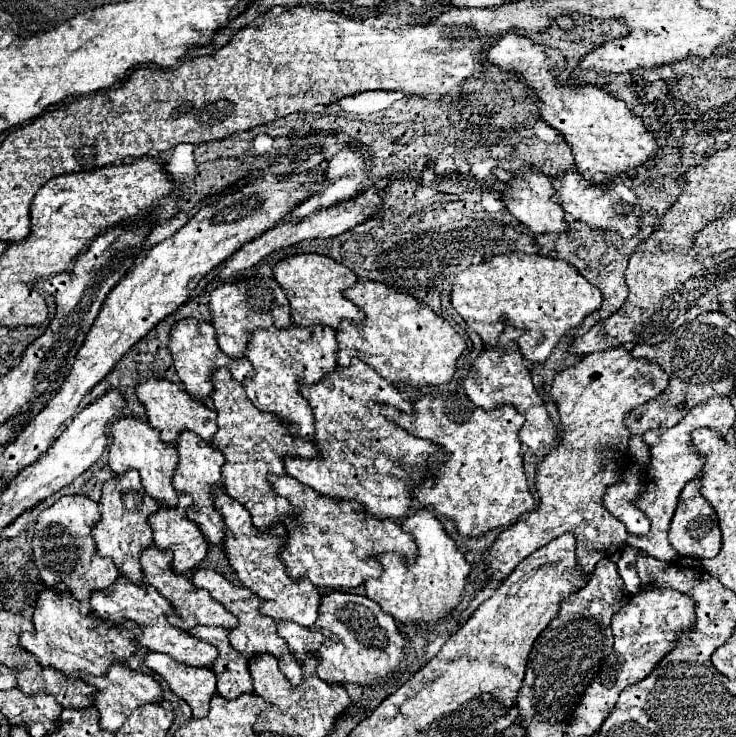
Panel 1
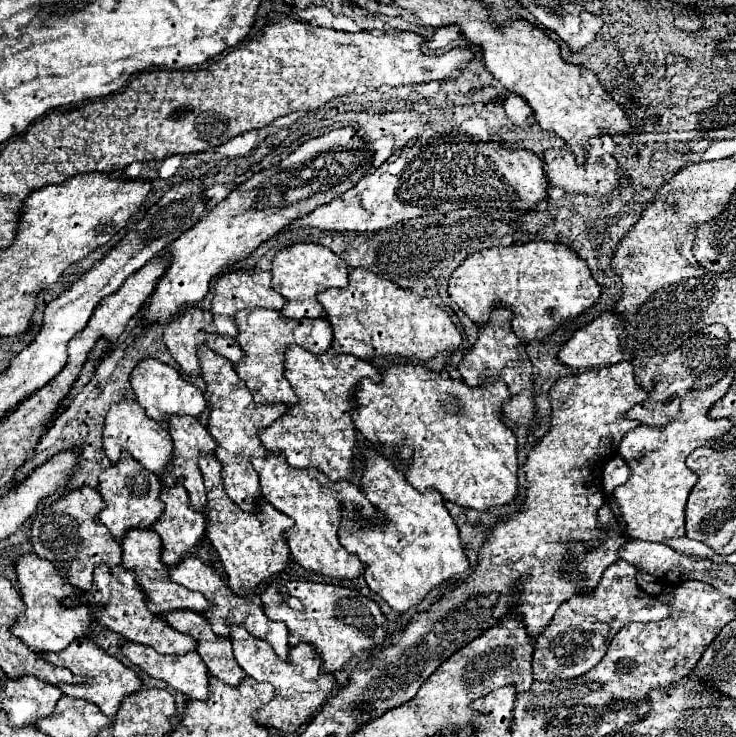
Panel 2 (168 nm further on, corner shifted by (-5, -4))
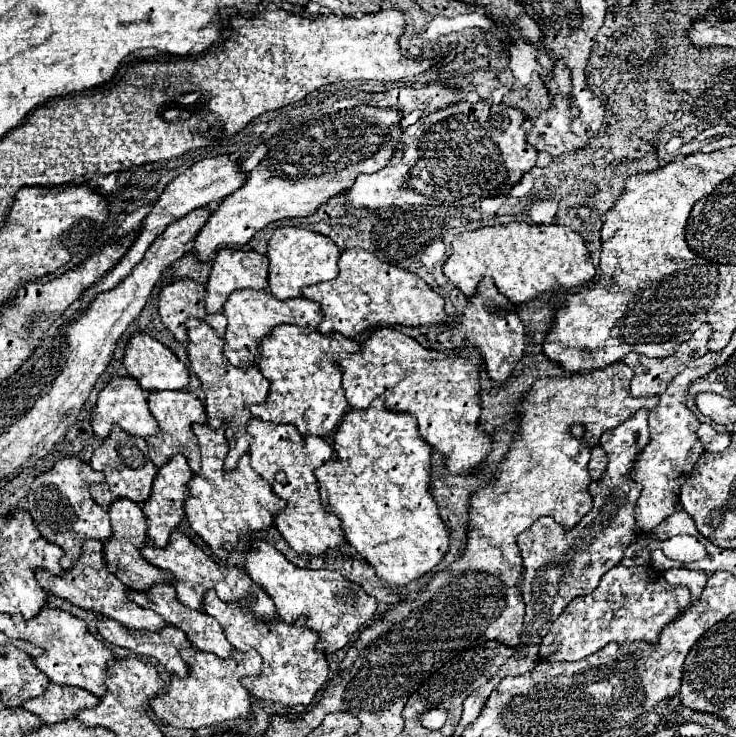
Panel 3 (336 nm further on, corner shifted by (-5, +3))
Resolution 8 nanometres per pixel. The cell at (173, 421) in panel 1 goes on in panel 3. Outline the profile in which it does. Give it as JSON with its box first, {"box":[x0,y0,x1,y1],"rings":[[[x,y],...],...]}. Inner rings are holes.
{"box":[123,333,189,391],"rings":[[[135,333],[131,335],[131,339],[127,341],[125,347],[125,355],[123,355],[123,365],[127,369],[127,373],[131,377],[135,377],[141,385],[143,391],[159,391],[159,389],[187,389],[189,387],[189,373],[187,367],[177,359],[177,355],[165,347],[163,343],[159,343],[157,339],[145,335],[145,333]]]}

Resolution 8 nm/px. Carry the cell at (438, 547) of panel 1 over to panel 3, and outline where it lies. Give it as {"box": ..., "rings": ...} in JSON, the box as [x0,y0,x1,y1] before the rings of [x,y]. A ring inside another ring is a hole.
{"box":[315,397,449,585],"rings":[[[377,397],[367,409],[349,409],[333,433],[335,457],[315,469],[321,503],[343,527],[345,539],[377,571],[377,577],[391,585],[407,585],[431,571],[449,549],[449,529],[439,517],[439,509],[429,491],[431,447],[419,437],[417,421],[409,413],[395,413]]]}

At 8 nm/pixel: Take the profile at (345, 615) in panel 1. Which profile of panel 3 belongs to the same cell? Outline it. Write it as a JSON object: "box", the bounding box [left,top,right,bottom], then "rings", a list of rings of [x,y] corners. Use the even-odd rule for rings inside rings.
{"box":[245,541,377,653],"rings":[[[267,541],[251,543],[245,555],[245,569],[249,577],[269,593],[277,607],[277,613],[287,623],[293,623],[299,617],[307,619],[305,625],[319,633],[319,649],[323,653],[343,649],[357,631],[373,621],[373,615],[377,611],[377,601],[369,597],[357,583],[347,581],[335,571],[313,571],[295,567]]]}

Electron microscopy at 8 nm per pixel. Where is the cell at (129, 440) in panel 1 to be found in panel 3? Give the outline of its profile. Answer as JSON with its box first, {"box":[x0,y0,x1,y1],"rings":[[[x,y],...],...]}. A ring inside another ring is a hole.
{"box":[91,375,159,439],"rings":[[[125,375],[125,377],[113,377],[101,389],[97,405],[91,411],[91,427],[93,427],[93,431],[95,431],[95,435],[99,439],[107,439],[109,437],[109,431],[111,431],[113,423],[119,423],[127,433],[143,437],[143,439],[159,433],[159,425],[157,425],[155,417],[149,411],[149,405],[147,405],[147,393],[129,375]]]}

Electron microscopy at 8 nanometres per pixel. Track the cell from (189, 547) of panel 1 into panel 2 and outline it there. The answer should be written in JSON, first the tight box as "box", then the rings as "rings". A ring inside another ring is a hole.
{"box":[151,482,207,568],"rings":[[[177,482],[171,488],[165,486],[161,490],[161,496],[159,498],[165,502],[165,510],[159,516],[159,520],[151,526],[151,530],[155,530],[161,536],[161,542],[163,542],[163,564],[169,566],[169,568],[173,568],[173,566],[177,566],[205,538],[207,518],[205,518],[205,514],[195,512],[191,508],[189,494],[187,494],[187,490],[183,488],[181,482]]]}

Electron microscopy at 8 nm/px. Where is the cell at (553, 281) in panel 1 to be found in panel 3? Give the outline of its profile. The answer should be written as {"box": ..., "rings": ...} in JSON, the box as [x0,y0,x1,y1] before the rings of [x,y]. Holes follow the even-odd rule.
{"box":[443,223,595,303],"rings":[[[507,223],[455,235],[451,255],[443,265],[443,273],[467,297],[475,293],[477,283],[485,275],[491,275],[493,283],[505,297],[509,297],[513,303],[525,303],[543,291],[565,291],[585,285],[593,279],[595,267],[583,237],[569,227]]]}

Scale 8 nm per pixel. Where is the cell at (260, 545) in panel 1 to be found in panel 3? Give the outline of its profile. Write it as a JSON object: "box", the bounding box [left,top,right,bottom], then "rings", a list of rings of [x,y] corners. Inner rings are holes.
{"box":[183,423,285,561],"rings":[[[203,423],[193,425],[193,433],[201,447],[201,469],[193,475],[191,483],[187,483],[189,497],[185,499],[183,509],[191,529],[219,559],[225,561],[241,537],[271,527],[275,513],[285,509],[285,501],[279,499],[271,485],[251,469],[249,453],[237,461],[233,471],[225,471],[223,459],[227,453],[227,439],[223,429],[211,429],[207,423]]]}

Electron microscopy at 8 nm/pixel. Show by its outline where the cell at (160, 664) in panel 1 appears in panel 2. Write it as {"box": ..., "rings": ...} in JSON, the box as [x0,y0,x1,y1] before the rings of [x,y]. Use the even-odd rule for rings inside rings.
{"box":[123,642,209,700],"rings":[[[125,642],[123,654],[149,676],[179,690],[187,700],[207,700],[209,672],[197,652],[189,652],[185,656],[165,656],[157,654],[153,648],[145,648],[143,644]]]}

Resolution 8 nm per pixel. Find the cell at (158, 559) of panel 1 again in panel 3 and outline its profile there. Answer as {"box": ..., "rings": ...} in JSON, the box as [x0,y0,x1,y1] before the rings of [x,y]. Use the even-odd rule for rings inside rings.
{"box":[103,497,169,591],"rings":[[[121,497],[119,501],[113,501],[113,505],[109,505],[109,521],[111,521],[113,535],[111,541],[103,541],[103,559],[107,569],[129,589],[137,589],[137,591],[145,591],[155,583],[167,583],[169,573],[153,567],[141,555],[141,547],[147,541],[147,521],[141,507],[135,505],[135,501],[127,501]]]}

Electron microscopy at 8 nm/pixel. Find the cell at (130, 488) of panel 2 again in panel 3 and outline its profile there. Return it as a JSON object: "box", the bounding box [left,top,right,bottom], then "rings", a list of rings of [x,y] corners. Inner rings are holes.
{"box":[89,425,157,507],"rings":[[[115,425],[115,429],[111,429],[107,441],[103,441],[93,451],[93,457],[91,457],[89,465],[95,471],[101,471],[105,475],[103,483],[99,483],[99,485],[93,483],[91,485],[93,499],[103,507],[109,507],[119,497],[127,497],[127,499],[143,505],[143,501],[147,501],[147,497],[151,493],[153,477],[157,473],[157,467],[149,459],[147,443],[143,439],[139,439],[139,437],[131,437],[129,433],[123,433],[123,429],[119,429],[119,425]]]}

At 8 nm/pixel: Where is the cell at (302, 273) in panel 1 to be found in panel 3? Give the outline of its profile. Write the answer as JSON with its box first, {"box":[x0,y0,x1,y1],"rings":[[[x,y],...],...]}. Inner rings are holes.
{"box":[267,227,341,301],"rings":[[[301,227],[277,229],[267,245],[267,257],[269,257],[267,283],[269,283],[271,293],[277,299],[285,301],[285,299],[301,297],[301,289],[307,285],[317,285],[321,281],[335,279],[339,273],[337,269],[339,255],[341,255],[339,247],[321,233],[313,233]]]}

